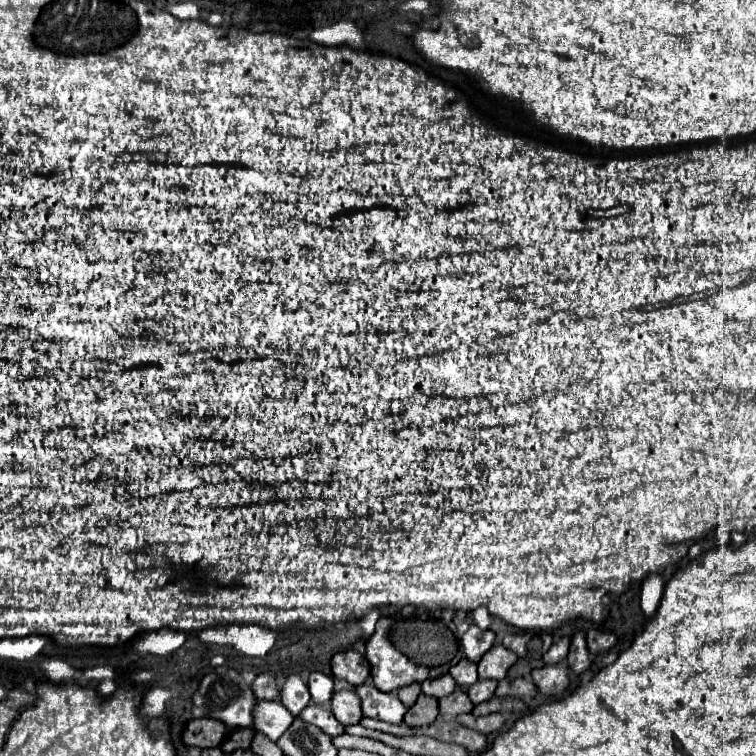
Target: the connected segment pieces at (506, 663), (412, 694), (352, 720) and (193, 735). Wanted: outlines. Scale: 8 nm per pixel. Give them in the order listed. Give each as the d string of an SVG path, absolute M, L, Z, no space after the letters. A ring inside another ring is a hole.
M497 643L485 659L479 661L479 679L495 679L501 681L507 675L507 669L517 661L517 655L509 653L501 643Z
M413 683L413 685L397 691L397 697L405 703L405 707L411 707L417 701L419 695L421 695L421 685L419 683Z
M341 689L341 691L333 693L333 697L331 697L331 713L337 717L337 721L341 725L355 725L363 717L359 697L349 689Z
M209 717L191 719L185 725L185 729L181 733L181 739L187 747L199 747L199 749L219 747L225 731L227 731L227 727L221 725L221 721L213 721Z

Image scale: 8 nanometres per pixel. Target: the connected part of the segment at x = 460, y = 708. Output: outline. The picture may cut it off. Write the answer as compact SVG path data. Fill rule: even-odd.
M455 689L449 697L441 699L441 715L457 717L461 713L471 713L471 711L473 711L473 703L469 701L465 689Z

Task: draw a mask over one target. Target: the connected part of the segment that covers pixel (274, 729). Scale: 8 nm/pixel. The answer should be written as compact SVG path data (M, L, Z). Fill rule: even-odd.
M257 701L253 707L253 729L269 737L271 741L277 741L289 725L293 723L293 715L281 705L281 701Z

